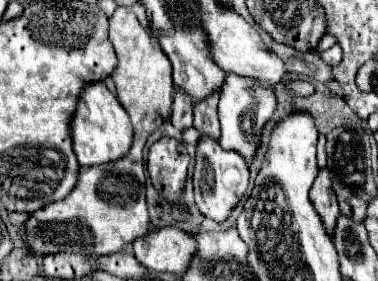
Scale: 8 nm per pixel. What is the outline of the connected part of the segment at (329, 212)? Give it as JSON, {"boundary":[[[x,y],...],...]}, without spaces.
{"boundary":[[[322,167],[318,171],[318,177],[316,177],[316,181],[312,185],[312,191],[310,191],[310,199],[312,199],[318,215],[324,219],[324,227],[332,235],[336,219],[340,215],[340,209],[338,209],[338,203],[336,203],[336,193],[332,191],[328,167]]]}

